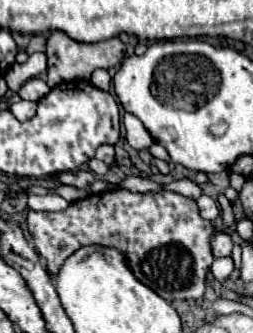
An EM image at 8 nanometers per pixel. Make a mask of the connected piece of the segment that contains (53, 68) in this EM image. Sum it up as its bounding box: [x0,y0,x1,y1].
[46,32,124,88]

